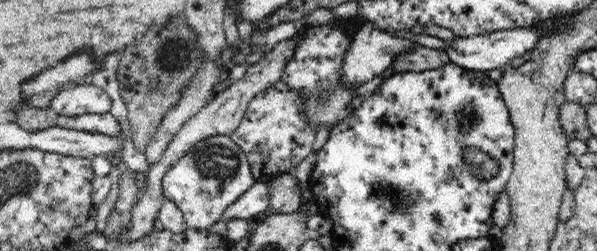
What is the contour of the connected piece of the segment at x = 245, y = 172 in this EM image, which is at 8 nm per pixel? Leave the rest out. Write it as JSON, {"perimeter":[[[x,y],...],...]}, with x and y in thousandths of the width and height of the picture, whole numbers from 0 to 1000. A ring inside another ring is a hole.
{"perimeter":[[[358,538],[323,574],[295,645],[280,673],[270,713],[271,781],[288,801],[303,841],[313,904],[320,912],[350,916],[360,888],[374,876],[374,849],[402,777],[407,777],[424,725],[420,661],[410,606],[384,538]]]}

